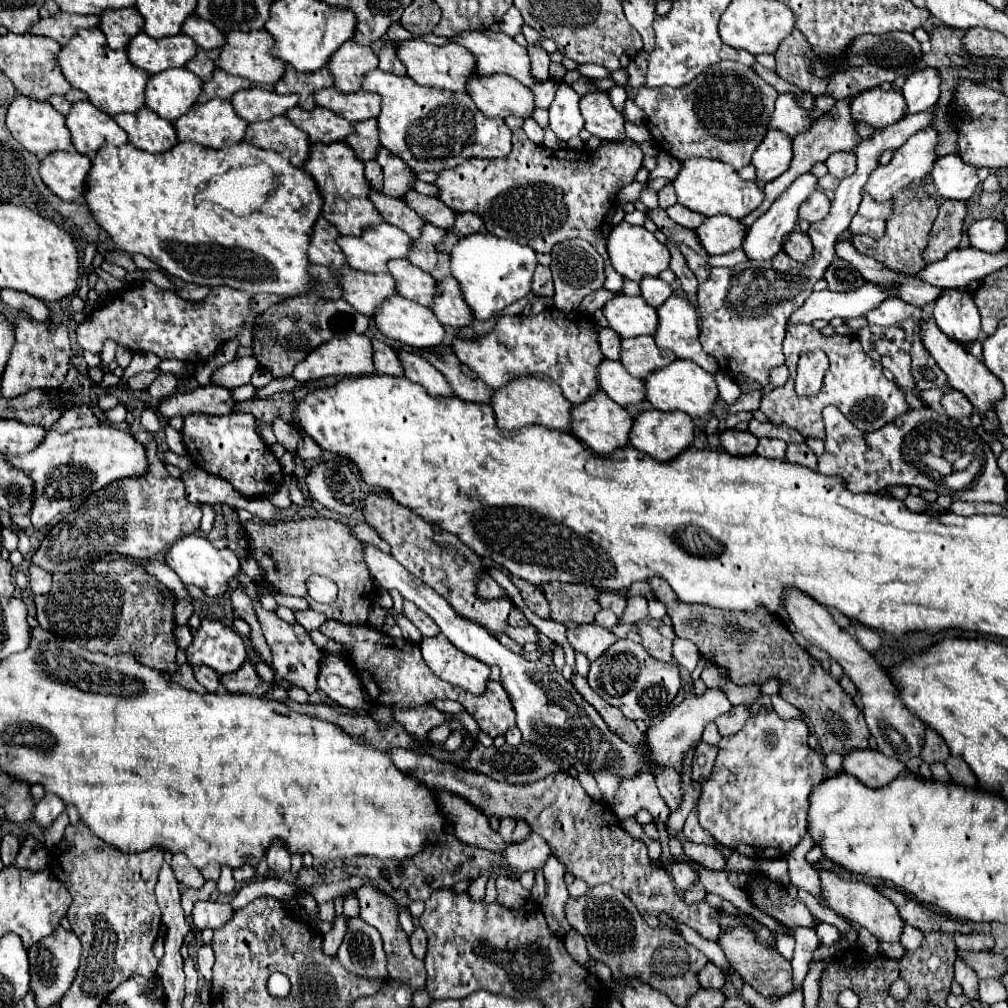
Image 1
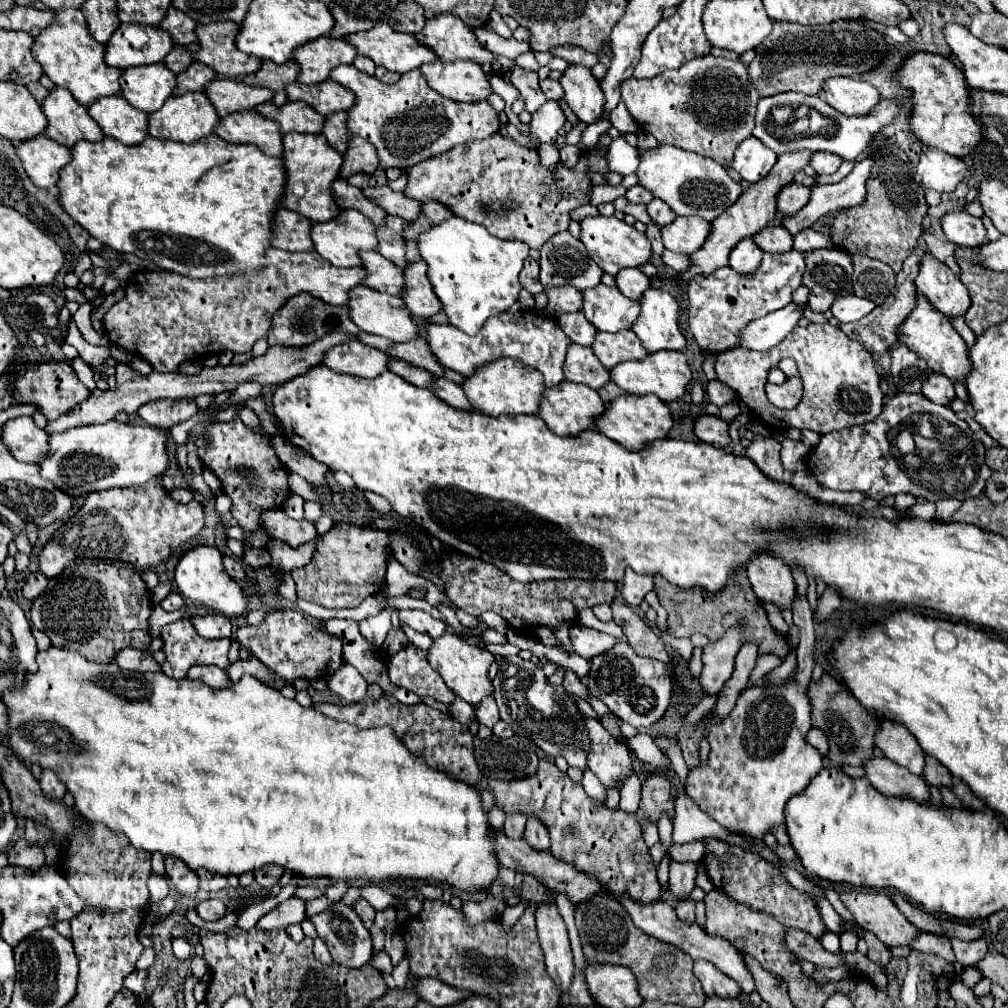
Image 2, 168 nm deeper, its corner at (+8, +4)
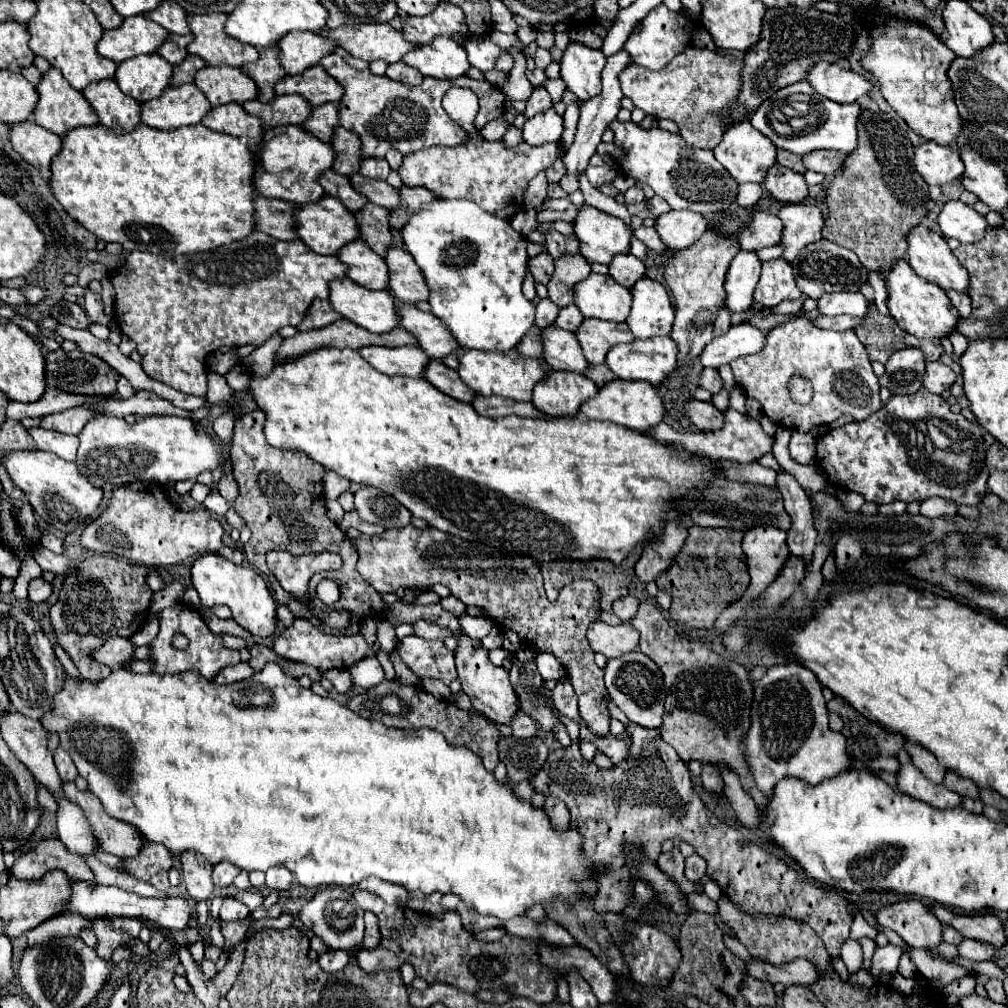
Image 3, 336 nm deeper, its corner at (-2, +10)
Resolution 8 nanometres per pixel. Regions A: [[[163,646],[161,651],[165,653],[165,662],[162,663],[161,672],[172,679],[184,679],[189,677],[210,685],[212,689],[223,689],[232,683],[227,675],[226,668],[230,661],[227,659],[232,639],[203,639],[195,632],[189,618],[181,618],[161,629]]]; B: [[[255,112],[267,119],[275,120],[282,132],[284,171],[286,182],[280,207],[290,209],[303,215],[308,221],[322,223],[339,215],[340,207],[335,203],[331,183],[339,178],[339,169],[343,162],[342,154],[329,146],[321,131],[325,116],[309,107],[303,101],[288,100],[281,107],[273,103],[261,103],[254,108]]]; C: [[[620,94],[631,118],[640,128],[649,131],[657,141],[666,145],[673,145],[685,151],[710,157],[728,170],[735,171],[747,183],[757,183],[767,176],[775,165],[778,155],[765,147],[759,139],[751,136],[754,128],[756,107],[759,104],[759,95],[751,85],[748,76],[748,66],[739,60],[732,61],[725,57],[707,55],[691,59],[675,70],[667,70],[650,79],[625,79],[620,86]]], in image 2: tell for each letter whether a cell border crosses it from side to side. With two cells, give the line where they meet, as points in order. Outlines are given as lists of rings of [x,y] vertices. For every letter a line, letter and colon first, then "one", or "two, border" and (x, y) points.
A: two, border (225, 669), (216, 665), (195, 664), (187, 672), (187, 676)
B: two, border (320, 134), (289, 131), (282, 135)
C: two, border (750, 136), (747, 136), (734, 149), (732, 157), (726, 166)

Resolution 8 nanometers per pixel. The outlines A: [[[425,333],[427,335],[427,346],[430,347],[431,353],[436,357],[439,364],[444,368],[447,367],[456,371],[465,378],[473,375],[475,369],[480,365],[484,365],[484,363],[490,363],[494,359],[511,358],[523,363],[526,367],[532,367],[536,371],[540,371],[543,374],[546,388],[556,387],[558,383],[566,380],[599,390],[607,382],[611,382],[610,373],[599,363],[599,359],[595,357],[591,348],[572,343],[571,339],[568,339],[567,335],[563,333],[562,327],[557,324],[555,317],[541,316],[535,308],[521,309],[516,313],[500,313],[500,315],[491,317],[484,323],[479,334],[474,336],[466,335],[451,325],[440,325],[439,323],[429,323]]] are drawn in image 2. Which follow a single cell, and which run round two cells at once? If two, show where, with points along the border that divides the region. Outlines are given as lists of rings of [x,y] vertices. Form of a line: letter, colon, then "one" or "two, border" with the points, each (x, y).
A: two, border (571, 342), (567, 347), (562, 365), (562, 373), (565, 379)

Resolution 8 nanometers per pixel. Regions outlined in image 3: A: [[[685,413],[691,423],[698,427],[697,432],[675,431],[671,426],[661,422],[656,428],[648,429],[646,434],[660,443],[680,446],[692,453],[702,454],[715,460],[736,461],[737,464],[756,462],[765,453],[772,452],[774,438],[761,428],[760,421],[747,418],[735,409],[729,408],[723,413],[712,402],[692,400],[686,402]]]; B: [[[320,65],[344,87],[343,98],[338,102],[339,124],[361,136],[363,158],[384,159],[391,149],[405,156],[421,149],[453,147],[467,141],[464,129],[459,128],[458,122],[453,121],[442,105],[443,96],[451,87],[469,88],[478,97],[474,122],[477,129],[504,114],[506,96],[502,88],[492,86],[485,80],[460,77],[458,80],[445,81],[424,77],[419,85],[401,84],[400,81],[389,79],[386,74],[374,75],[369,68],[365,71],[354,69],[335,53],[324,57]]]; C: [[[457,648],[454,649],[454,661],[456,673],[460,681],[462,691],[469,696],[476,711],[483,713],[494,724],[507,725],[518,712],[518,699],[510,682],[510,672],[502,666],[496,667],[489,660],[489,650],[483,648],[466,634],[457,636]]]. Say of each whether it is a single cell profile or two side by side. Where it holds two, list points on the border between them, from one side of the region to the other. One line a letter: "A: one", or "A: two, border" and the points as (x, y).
A: two, border (724, 413), (724, 424), (720, 428), (698, 430)
B: one
C: one

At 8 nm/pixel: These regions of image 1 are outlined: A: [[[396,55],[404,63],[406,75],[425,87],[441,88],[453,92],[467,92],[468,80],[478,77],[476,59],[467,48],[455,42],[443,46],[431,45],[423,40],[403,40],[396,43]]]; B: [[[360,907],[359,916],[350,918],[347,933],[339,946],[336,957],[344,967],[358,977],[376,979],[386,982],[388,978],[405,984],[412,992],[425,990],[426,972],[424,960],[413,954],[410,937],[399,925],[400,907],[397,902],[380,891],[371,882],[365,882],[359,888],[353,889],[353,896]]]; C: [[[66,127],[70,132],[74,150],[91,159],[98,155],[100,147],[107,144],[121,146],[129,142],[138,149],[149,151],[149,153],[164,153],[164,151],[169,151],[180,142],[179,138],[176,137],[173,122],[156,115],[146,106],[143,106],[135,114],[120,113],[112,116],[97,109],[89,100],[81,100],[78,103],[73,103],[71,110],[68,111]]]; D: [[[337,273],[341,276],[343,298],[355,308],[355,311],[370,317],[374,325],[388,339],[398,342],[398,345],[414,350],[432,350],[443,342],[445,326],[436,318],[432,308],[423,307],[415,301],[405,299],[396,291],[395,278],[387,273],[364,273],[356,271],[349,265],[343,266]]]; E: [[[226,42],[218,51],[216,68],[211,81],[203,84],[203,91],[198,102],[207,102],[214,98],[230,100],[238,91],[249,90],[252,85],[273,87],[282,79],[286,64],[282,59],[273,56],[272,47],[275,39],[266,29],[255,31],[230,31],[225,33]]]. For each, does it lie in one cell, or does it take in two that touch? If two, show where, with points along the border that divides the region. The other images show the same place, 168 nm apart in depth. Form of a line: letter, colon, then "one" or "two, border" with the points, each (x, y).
A: one
B: two, border (358, 917), (368, 922), (380, 935), (383, 950), (387, 957), (386, 968), (388, 977)
C: two, border (114, 116), (114, 120), (127, 135), (128, 141)
D: two, border (396, 294), (387, 296), (379, 304), (371, 319)
E: two, border (216, 68), (220, 67), (228, 74), (242, 76), (252, 84)

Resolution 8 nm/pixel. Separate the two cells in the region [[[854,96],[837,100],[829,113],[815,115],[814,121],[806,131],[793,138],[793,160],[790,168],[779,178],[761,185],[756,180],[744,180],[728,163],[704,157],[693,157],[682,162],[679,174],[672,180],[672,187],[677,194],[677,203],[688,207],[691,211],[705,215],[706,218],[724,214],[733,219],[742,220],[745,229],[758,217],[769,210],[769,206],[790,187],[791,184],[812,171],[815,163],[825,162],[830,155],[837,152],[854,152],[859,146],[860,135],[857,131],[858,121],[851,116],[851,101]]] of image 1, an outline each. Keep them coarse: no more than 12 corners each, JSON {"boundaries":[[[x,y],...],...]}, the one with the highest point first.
{"boundaries":[[[854,96],[815,115],[793,138],[790,168],[763,185],[763,204],[745,229],[815,163],[860,143]],[[682,162],[677,203],[706,218],[742,220],[763,204],[763,185],[728,163]]]}

